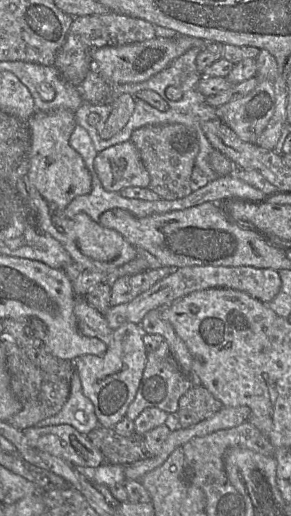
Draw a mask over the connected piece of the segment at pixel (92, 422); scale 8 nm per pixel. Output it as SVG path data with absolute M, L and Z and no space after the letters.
M76 371L70 381L69 397L62 409L57 414L39 421L34 426L44 427L60 424L71 425L85 436L99 425L94 405L85 396L80 377Z

